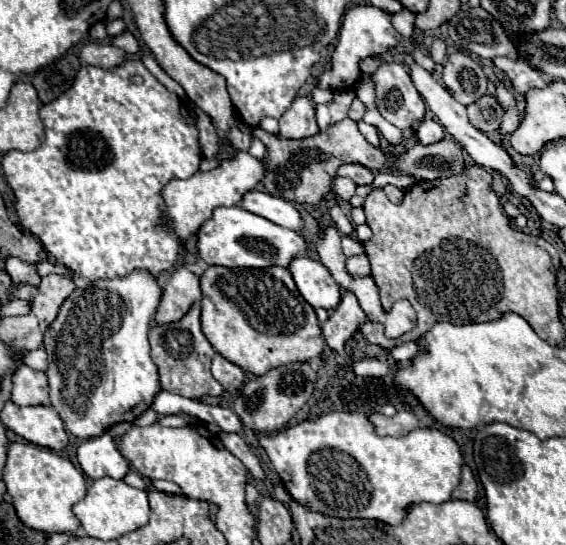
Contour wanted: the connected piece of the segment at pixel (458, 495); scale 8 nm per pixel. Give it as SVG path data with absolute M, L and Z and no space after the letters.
M469 467L463 469L463 477L461 477L461 485L453 491L453 499L465 499L465 501L475 501L477 495L477 483L469 471Z

